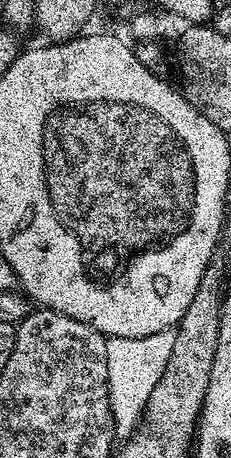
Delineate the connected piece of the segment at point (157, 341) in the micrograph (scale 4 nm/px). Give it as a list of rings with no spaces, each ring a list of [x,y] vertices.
[[[167,328],[158,334],[146,334],[146,338],[107,337],[108,342],[108,397],[112,411],[112,423],[117,437],[127,438],[139,425],[146,402],[170,362],[170,350],[174,350],[174,331]]]

